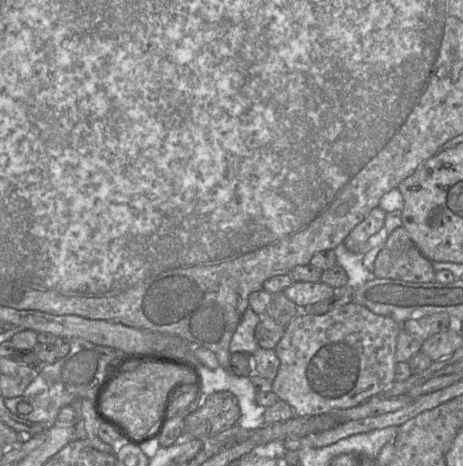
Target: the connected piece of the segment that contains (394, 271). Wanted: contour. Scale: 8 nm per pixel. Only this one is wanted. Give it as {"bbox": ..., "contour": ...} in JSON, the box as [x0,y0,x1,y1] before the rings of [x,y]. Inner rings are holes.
{"bbox":[373,226,435,283],"contour":[[[402,226],[389,234],[373,268],[376,278],[416,283],[435,281],[435,273],[432,262],[418,250]]]}

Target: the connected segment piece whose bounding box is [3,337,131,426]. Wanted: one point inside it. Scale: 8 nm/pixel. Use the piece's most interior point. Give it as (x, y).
(78, 375)

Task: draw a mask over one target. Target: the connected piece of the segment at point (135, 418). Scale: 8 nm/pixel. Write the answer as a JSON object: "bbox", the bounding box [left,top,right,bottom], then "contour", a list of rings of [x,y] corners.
{"bbox":[100,362,194,437],"contour":[[[130,362],[123,366],[122,372],[102,395],[100,410],[105,416],[115,419],[132,437],[142,437],[155,429],[171,386],[177,382],[190,383],[194,379],[194,373],[186,363]]]}

